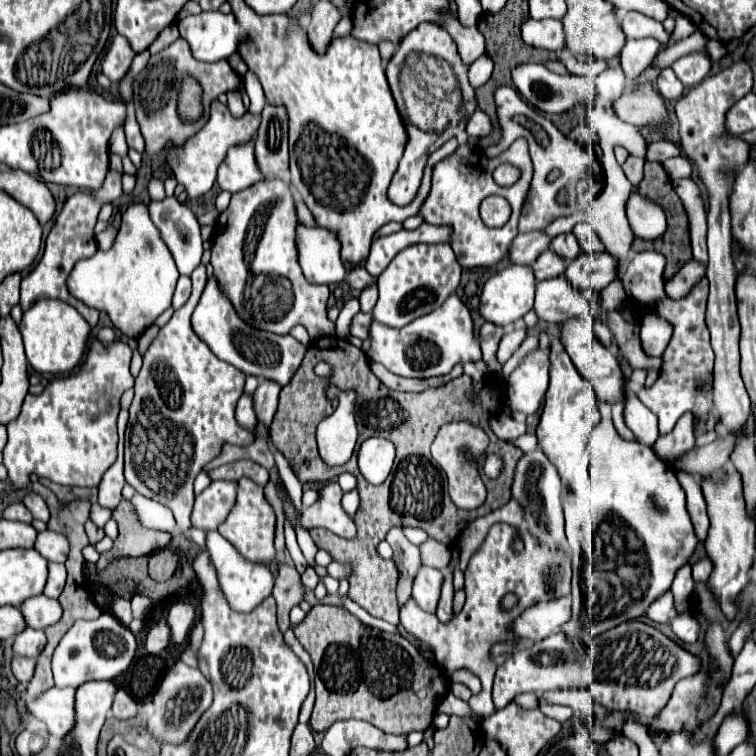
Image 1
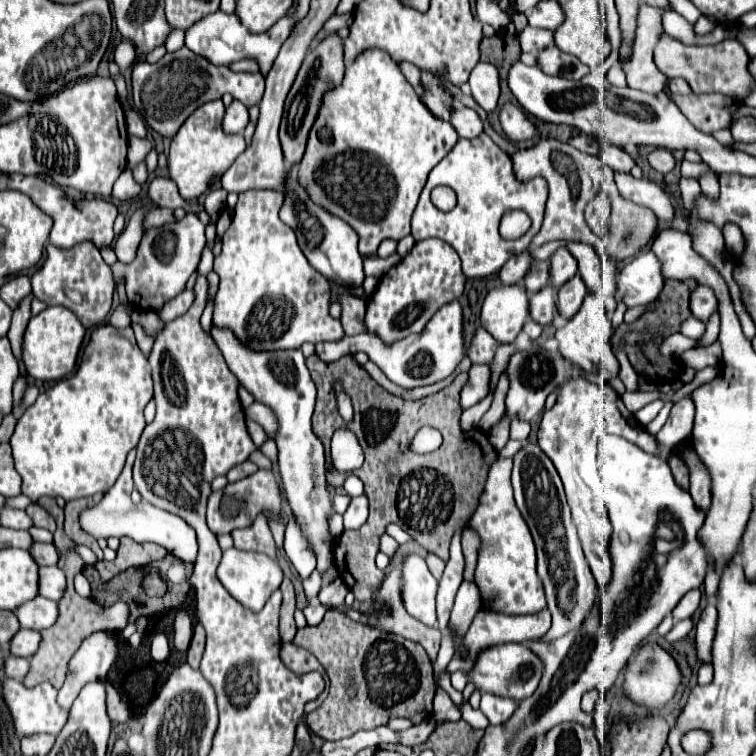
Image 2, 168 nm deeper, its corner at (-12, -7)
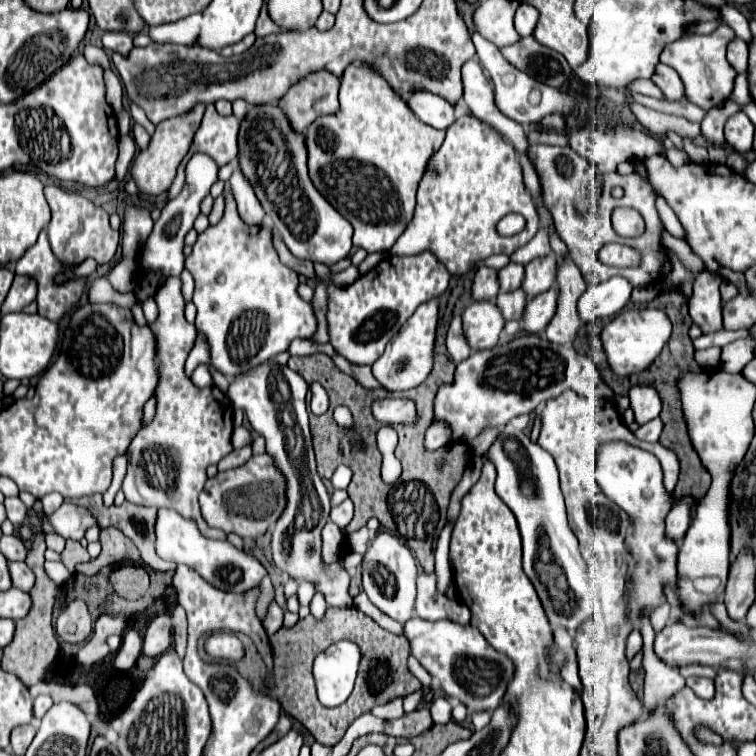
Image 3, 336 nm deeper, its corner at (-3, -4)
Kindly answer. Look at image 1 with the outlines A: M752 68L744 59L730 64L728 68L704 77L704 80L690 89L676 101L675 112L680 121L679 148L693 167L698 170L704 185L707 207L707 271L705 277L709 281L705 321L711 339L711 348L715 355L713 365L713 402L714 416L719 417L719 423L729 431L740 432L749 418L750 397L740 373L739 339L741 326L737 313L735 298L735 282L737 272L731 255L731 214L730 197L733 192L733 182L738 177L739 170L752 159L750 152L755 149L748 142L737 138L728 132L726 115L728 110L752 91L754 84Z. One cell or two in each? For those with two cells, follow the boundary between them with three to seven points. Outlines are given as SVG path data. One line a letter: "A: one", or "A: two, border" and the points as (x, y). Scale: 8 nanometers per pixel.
A: one

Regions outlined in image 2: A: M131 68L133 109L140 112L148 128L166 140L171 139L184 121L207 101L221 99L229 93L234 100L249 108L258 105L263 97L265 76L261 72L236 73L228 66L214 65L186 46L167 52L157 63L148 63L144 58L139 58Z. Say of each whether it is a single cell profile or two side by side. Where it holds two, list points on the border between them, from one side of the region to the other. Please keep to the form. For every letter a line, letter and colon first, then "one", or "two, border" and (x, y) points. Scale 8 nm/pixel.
A: one

